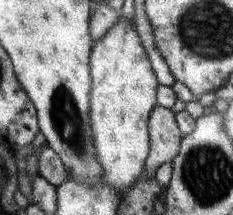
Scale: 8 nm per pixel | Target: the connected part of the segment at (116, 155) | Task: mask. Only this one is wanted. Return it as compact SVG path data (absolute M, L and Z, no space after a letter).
M121 17L96 42L92 52L92 77L94 87L90 93L90 120L98 159L104 168L102 184L109 183L119 192L131 188L145 166L150 151L147 118L157 104L157 78L151 62L141 46L139 34L133 23Z

